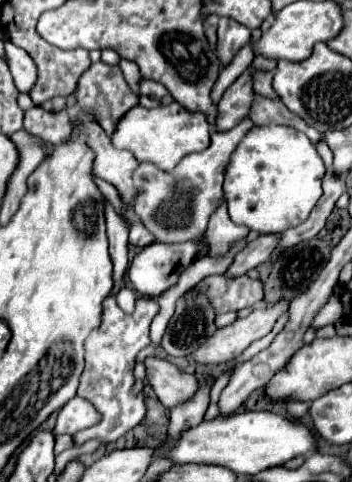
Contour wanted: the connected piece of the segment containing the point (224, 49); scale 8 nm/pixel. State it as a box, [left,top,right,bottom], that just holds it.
[217,17,251,67]

